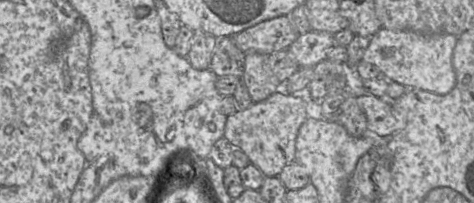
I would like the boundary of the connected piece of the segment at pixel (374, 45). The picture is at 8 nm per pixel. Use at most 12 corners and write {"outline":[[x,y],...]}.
{"outline":[[381,28],[362,61],[407,88],[456,85],[458,37]]}

